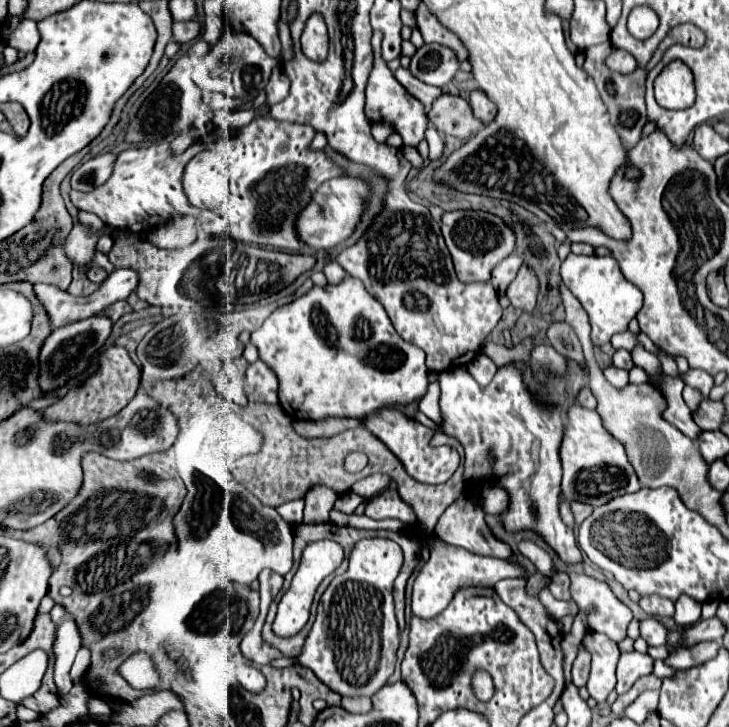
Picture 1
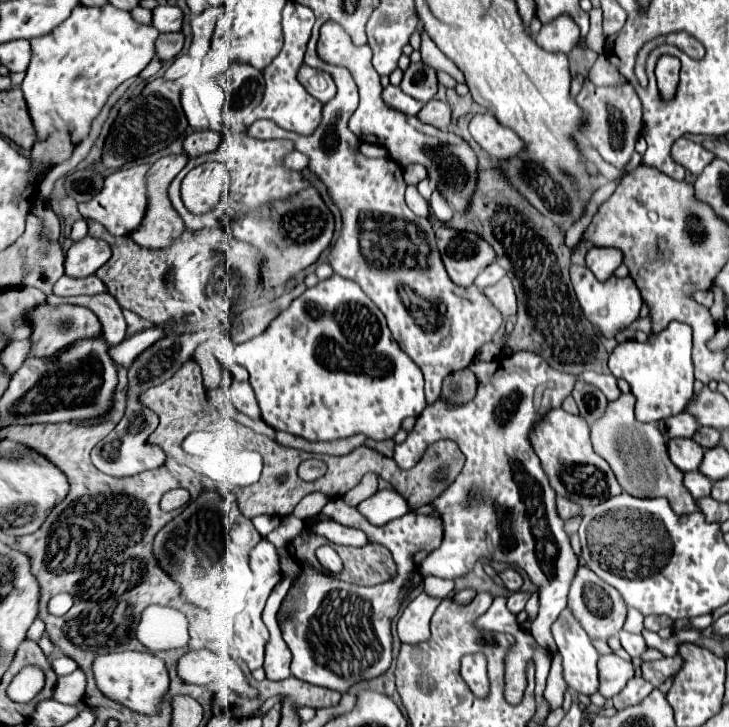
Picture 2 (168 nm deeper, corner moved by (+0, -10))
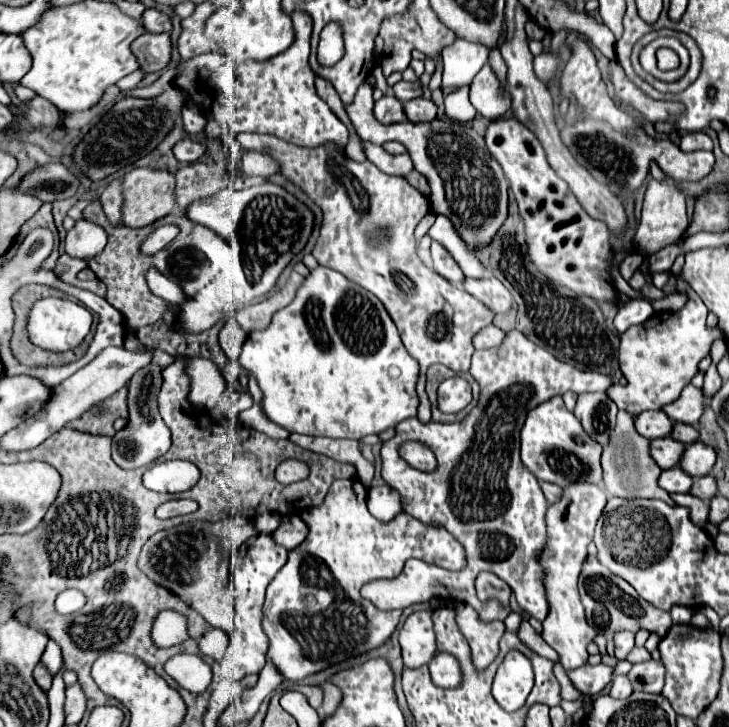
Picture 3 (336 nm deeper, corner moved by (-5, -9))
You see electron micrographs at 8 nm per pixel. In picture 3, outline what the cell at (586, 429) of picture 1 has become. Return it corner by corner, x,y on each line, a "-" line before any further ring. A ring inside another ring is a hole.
552,397
552,401
546,401
528,413
522,429
522,461
540,481
556,483
562,489
576,481
592,481
602,487
600,453
602,445
584,433
576,415
564,407
562,397

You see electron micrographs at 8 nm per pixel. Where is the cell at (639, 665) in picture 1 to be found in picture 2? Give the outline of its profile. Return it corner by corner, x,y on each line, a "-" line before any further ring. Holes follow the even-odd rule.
607,654
599,658
599,694
605,698
613,698
619,690
633,678
633,664
621,660
615,654

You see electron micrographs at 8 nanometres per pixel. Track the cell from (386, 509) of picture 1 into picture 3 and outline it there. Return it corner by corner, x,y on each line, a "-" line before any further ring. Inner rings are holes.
358,479
336,481
324,499
324,505
304,509
302,519
310,533
302,545
288,553
288,563
270,583
264,603
264,631
270,639
268,659
290,681
302,681
346,659
366,655
390,639
402,611
380,611
368,599
364,599
360,589
368,581
398,577
408,559
436,563
450,571
464,569
466,565
462,545
444,527
424,525
414,517
408,517
408,513
400,513
388,523
374,519
366,507
366,489

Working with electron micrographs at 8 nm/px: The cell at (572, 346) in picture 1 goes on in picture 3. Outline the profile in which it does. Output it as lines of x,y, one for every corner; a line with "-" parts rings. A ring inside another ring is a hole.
582,393
574,409
586,433
600,445
608,443
608,435
616,425
616,413
618,407
606,393

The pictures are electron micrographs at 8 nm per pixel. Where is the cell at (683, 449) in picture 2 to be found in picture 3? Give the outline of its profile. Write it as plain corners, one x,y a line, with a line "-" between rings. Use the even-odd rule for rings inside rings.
662,437
650,443
650,451
660,469
672,469
680,463
680,453
684,453
684,445
680,445
680,441
672,441
672,437

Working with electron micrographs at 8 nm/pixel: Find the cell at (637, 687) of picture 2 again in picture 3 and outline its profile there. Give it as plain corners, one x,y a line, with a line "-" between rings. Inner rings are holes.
616,675
610,685
610,697
614,699
626,699
632,695
632,683
628,681
628,675

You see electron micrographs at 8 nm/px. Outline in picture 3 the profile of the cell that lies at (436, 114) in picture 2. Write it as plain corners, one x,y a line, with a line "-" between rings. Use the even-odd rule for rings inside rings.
418,97
418,99
412,99
412,101
404,103
404,113
414,123
434,121
436,119
436,111
438,111
438,107
434,105
434,101
432,99
424,99
424,97

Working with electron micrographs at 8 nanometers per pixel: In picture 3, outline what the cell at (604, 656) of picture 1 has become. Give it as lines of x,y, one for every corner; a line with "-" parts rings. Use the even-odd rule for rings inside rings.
574,483
572,487
564,489
562,499
556,505
548,507
546,523
548,523
548,545
542,553
542,567
546,569
546,595
550,603
550,613
544,627
544,641
558,651
560,665
566,671
578,669
588,663
588,643
594,641
596,631
586,623
584,607
578,597
578,573
582,567
582,561
586,559
586,547
592,541
594,525
606,505
606,495
600,487
588,485
588,483

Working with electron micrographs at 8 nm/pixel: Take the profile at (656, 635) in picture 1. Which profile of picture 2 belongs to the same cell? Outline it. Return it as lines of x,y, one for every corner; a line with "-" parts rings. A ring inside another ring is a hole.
621,630
619,640
621,640
621,646
627,650
627,654
631,654
631,658
639,658
647,650
645,640
639,634
629,634
629,632

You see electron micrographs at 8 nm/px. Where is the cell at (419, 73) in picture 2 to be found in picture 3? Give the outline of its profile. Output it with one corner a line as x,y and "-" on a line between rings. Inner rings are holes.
420,79
418,81
400,81
392,87
394,91
394,97
398,97
400,101
412,101
416,97
422,97
422,83

